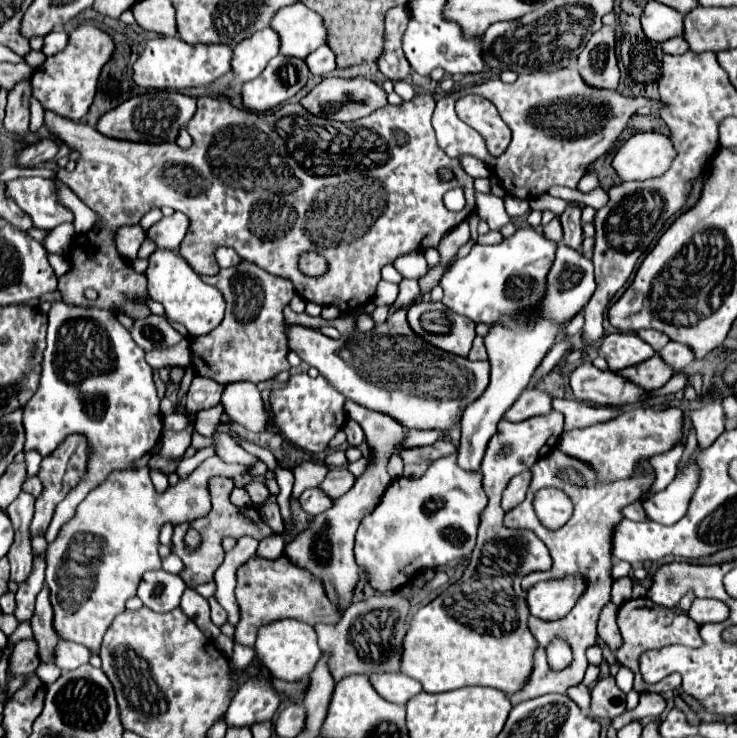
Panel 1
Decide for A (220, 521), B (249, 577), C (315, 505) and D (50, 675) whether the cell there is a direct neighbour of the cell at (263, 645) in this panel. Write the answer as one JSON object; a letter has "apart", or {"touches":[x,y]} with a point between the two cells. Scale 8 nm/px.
{"A":"apart","B":{"touches":[276,621]},"C":"apart","D":"apart"}

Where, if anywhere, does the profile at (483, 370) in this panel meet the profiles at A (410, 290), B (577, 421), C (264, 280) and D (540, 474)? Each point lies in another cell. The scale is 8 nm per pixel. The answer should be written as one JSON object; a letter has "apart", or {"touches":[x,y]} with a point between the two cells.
{"A":{"touches":[401,306]},"B":"apart","C":{"touches":[286,338]},"D":"apart"}

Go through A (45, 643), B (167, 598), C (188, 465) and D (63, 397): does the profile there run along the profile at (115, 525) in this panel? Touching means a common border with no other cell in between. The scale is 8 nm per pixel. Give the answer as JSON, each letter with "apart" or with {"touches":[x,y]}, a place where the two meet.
{"A":{"touches":[52,612]},"B":{"touches":[141,578]},"C":{"touches":[197,466]},"D":{"touches":[85,496]}}

